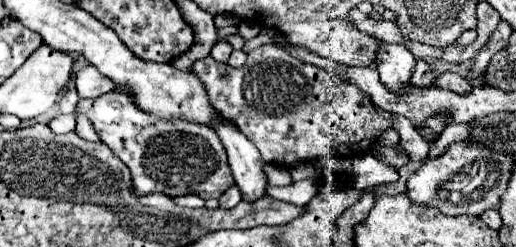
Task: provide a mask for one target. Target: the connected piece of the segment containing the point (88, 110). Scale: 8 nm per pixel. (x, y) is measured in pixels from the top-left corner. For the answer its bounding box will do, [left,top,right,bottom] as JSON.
[77,91,235,201]

